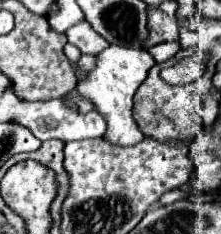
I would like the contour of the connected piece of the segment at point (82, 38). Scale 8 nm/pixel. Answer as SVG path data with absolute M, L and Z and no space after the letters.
M82 22L74 28L70 28L66 32L66 36L68 36L70 44L74 44L82 54L90 54L90 56L100 54L108 46L108 42L100 34L96 34L88 22Z

